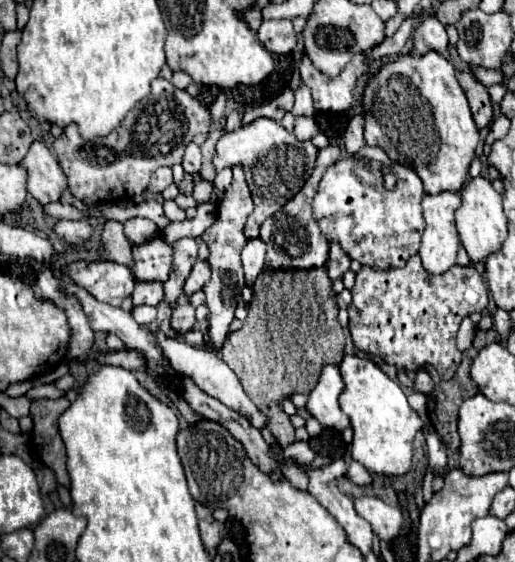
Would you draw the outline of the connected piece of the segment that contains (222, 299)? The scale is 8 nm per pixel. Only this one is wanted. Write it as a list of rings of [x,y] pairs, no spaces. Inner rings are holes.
[[[234,166],[234,180],[230,184],[230,188],[224,194],[224,202],[218,206],[218,214],[216,214],[216,222],[202,234],[202,240],[208,242],[210,246],[210,256],[208,262],[212,266],[212,278],[210,282],[204,286],[204,294],[206,294],[206,306],[210,310],[210,342],[214,350],[220,350],[228,332],[230,332],[230,324],[234,320],[234,310],[238,306],[238,300],[242,300],[242,286],[244,286],[244,270],[242,270],[242,260],[240,260],[240,252],[246,246],[246,238],[244,238],[244,226],[248,216],[254,210],[254,202],[250,196],[250,188],[246,184],[246,176],[242,166]]]

